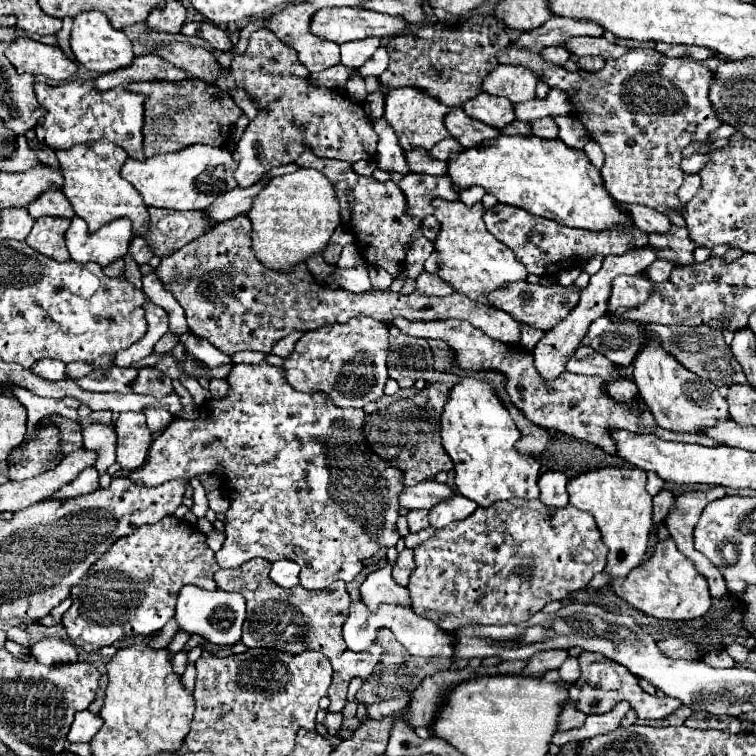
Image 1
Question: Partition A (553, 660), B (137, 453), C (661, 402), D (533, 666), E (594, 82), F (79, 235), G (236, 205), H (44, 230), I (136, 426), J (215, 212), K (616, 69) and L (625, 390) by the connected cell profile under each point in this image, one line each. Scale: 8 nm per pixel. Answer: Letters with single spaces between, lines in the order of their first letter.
A D
B I
C
E K
F
G J
H
L

